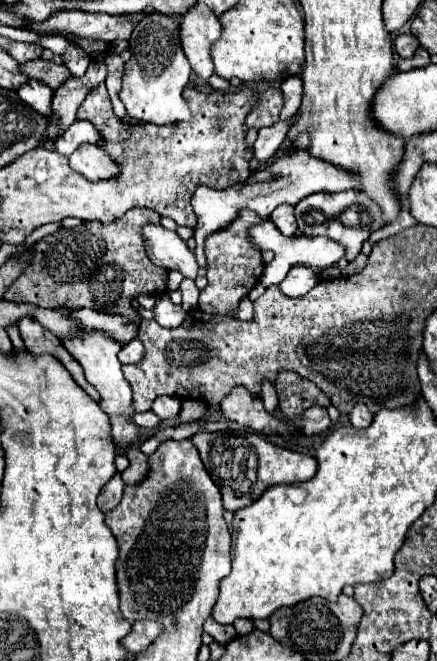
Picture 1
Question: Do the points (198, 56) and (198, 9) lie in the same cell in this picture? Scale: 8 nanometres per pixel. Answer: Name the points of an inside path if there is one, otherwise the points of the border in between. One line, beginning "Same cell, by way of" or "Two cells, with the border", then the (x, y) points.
Same cell, by way of (196, 33)

